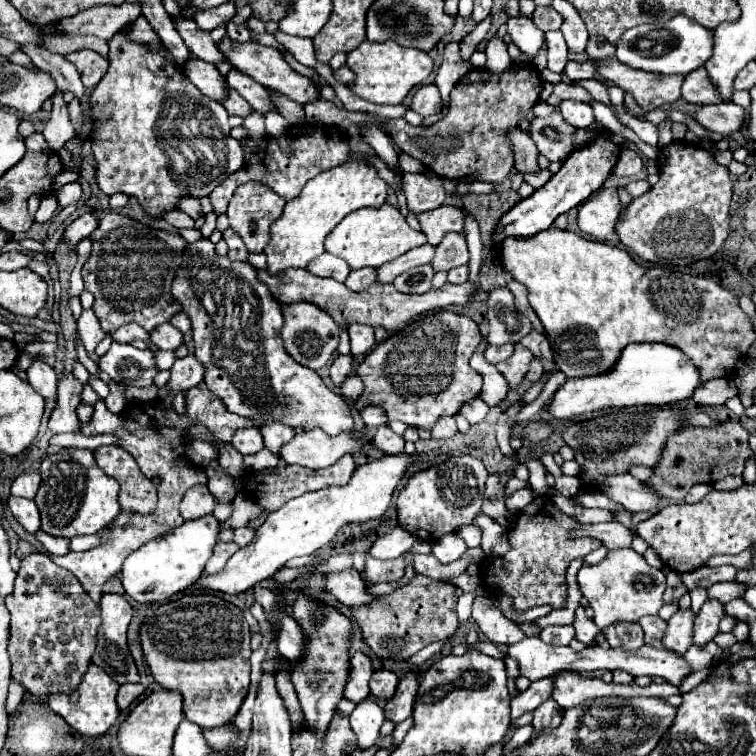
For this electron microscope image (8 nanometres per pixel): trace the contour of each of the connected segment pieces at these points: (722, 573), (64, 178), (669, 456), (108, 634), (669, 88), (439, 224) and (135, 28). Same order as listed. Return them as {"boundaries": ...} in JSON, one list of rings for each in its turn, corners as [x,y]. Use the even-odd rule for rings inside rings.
{"boundaries":[[[[723,565],[720,567],[710,568],[706,566],[699,567],[698,569],[682,573],[680,581],[686,587],[686,591],[690,593],[696,587],[712,587],[714,583],[724,583],[724,581],[732,581],[736,577],[736,569],[731,565]]],[[[66,170],[57,176],[53,184],[52,190],[56,192],[61,186],[66,183],[75,182],[79,178],[79,173],[71,170]]],[[[728,419],[728,431],[726,423],[716,423],[712,427],[682,427],[682,431],[668,437],[662,459],[654,467],[654,477],[644,483],[648,483],[648,487],[656,487],[660,497],[682,503],[690,487],[696,483],[712,485],[728,475],[742,475],[744,463],[754,459],[754,451],[748,447],[748,437],[748,429],[742,427],[738,419]]],[[[102,595],[98,605],[102,609],[102,627],[98,629],[98,647],[92,657],[92,663],[98,665],[100,669],[104,669],[108,675],[112,675],[112,679],[116,679],[116,683],[120,683],[120,685],[140,683],[140,675],[136,671],[134,659],[126,645],[126,629],[132,619],[132,607],[120,595]]],[[[568,51],[570,61],[596,61],[598,75],[604,81],[610,81],[618,85],[620,89],[634,95],[636,103],[644,111],[654,111],[658,107],[664,107],[668,103],[674,103],[680,99],[680,87],[684,77],[682,75],[654,75],[640,69],[626,67],[624,63],[618,63],[616,57],[604,57],[604,59],[592,59],[588,53],[572,53]]],[[[442,205],[440,209],[432,209],[432,211],[420,213],[416,217],[432,247],[438,247],[446,233],[452,233],[452,231],[462,233],[464,221],[466,221],[464,209],[454,207],[454,205]]],[[[140,15],[140,19],[136,19],[134,23],[132,23],[132,37],[134,37],[134,41],[142,41],[142,43],[146,43],[146,45],[150,45],[150,47],[162,47],[162,43],[158,41],[158,37],[154,35],[154,29],[150,27],[150,23]]]]}

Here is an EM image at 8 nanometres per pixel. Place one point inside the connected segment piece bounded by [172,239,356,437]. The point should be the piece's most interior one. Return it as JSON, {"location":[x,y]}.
{"location":[236,322]}

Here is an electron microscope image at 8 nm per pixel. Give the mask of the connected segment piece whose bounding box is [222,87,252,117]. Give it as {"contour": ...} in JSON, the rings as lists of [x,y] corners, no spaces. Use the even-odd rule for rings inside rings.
{"contour":[[[228,87],[228,99],[224,99],[222,105],[228,113],[240,115],[240,117],[248,117],[248,113],[252,111],[252,107],[236,91],[232,91],[232,87]]]}

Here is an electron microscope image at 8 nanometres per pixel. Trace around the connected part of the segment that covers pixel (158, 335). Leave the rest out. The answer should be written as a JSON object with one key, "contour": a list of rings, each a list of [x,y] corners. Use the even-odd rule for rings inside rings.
{"contour":[[[170,323],[156,327],[150,333],[150,339],[162,351],[174,351],[174,349],[178,349],[182,345],[182,333],[174,325],[170,325]]]}

